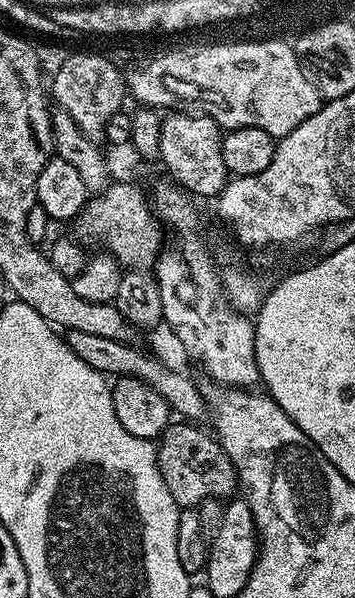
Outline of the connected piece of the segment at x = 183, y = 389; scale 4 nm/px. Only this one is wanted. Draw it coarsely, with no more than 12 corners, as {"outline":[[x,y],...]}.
{"outline":[[79,330],[65,340],[101,374],[151,385],[178,416],[199,421],[198,382],[136,346]]}

